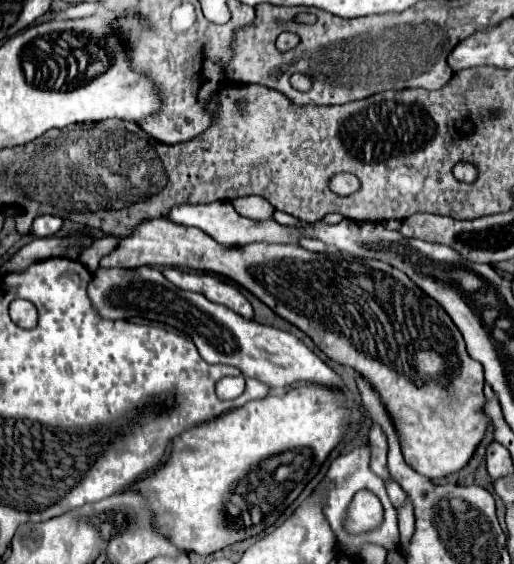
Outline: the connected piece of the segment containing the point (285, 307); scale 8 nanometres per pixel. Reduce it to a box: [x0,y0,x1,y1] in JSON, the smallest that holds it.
[99,219,488,481]

